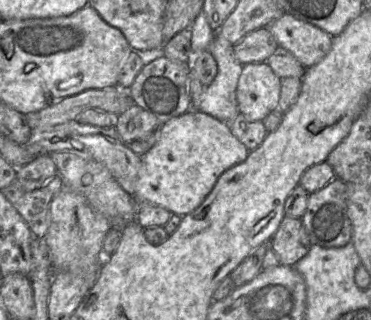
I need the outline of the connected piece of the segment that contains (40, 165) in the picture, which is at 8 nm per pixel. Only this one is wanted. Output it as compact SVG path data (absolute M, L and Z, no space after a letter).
M40 155L24 166L17 168L16 181L26 191L33 191L43 187L57 175L57 168L49 155Z

